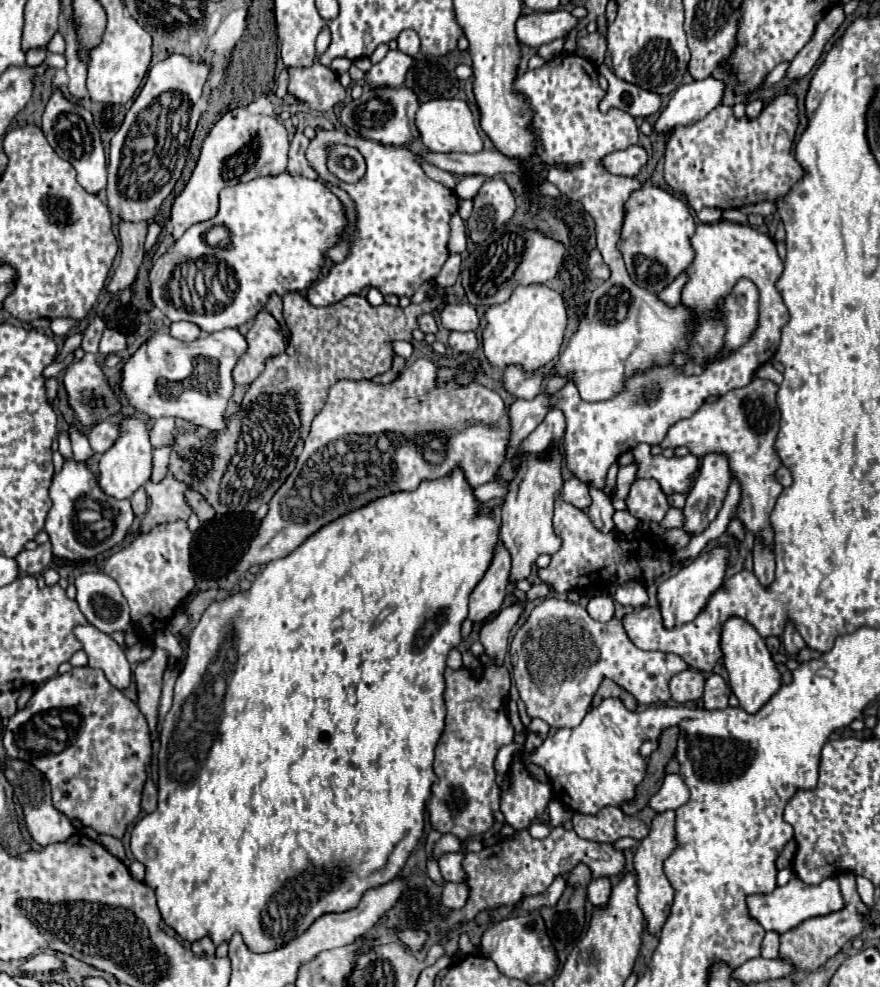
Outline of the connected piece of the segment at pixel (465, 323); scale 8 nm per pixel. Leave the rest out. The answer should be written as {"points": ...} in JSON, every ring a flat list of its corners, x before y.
{"points":[[447,304,441,312,441,326,447,330,471,330,479,328,479,316,471,304]]}

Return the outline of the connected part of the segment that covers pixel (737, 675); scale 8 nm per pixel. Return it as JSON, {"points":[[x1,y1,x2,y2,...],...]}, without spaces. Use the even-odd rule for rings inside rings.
{"points":[[729,616,721,628,721,650,723,650,723,664,729,674,729,686,733,694,739,698,739,704,745,712,757,712,781,686,781,674,771,660,771,654,765,646,765,640,759,632,741,616]]}

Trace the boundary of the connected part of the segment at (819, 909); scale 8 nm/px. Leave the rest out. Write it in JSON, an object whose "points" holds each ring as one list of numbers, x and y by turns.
{"points":[[799,878,789,880,785,886,777,886,769,894,751,894,747,896,747,908,753,920,757,920,765,930,775,930,779,934,797,928,797,924,803,924,807,918,813,916,825,916,829,912,837,912,843,908,843,898,839,892,837,878,827,878,819,886,807,886]]}

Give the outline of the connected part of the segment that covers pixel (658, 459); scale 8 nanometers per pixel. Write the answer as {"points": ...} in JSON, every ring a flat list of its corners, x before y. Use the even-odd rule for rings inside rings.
{"points":[[639,444,631,452,639,462,639,478,655,478,665,494,689,490,689,474,695,472,699,464,693,454,683,458,665,458,662,454,651,456,647,444]]}

